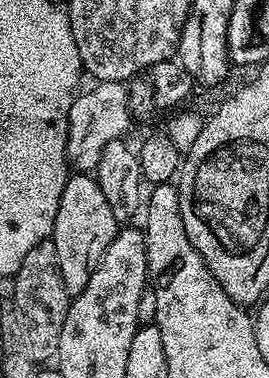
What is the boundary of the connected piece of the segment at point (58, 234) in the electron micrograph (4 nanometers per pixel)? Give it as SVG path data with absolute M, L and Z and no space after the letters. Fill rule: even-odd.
M73 174L63 186L63 198L59 198L59 214L55 214L52 241L55 246L55 258L59 258L59 270L63 274L63 286L67 286L70 297L79 295L87 278L103 258L103 250L119 231L118 213L111 210L99 182L89 174Z

